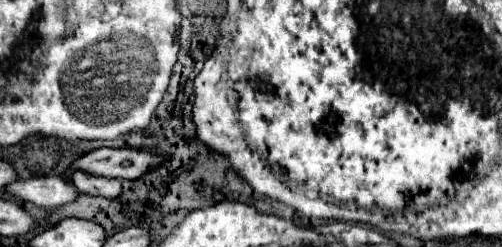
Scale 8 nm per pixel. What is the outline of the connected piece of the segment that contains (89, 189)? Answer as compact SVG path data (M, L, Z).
M74 171L72 173L72 181L76 183L76 187L82 193L88 195L102 195L102 197L118 197L122 193L122 185L118 179L110 179L110 177L98 177L84 171Z

